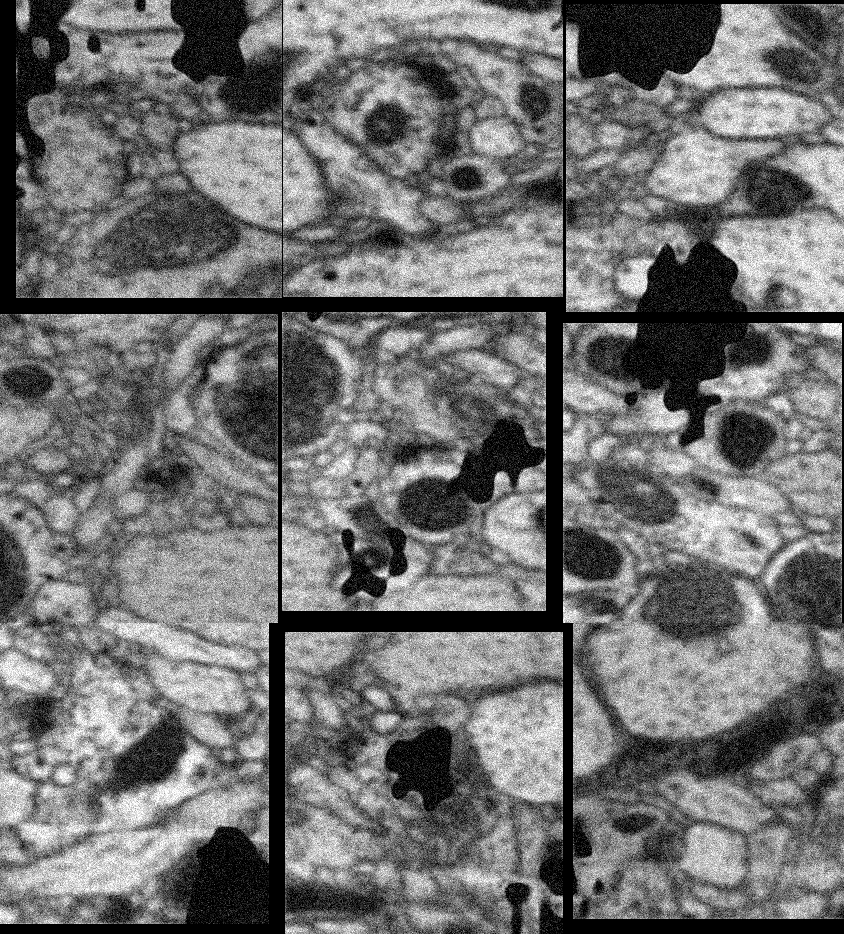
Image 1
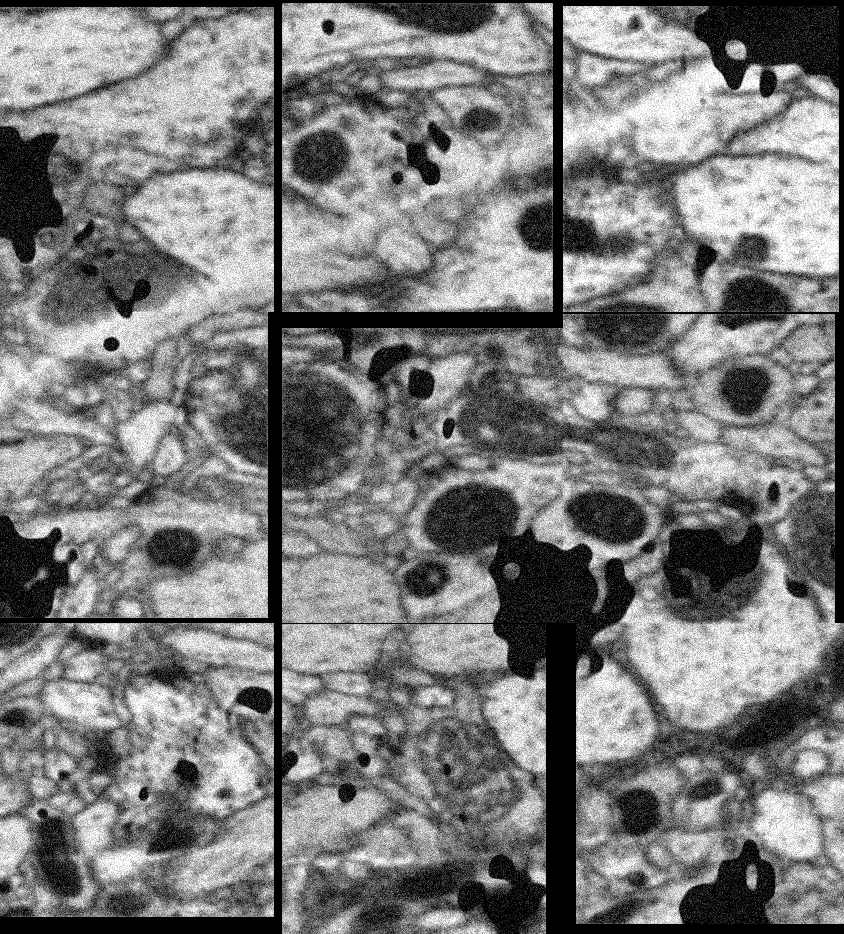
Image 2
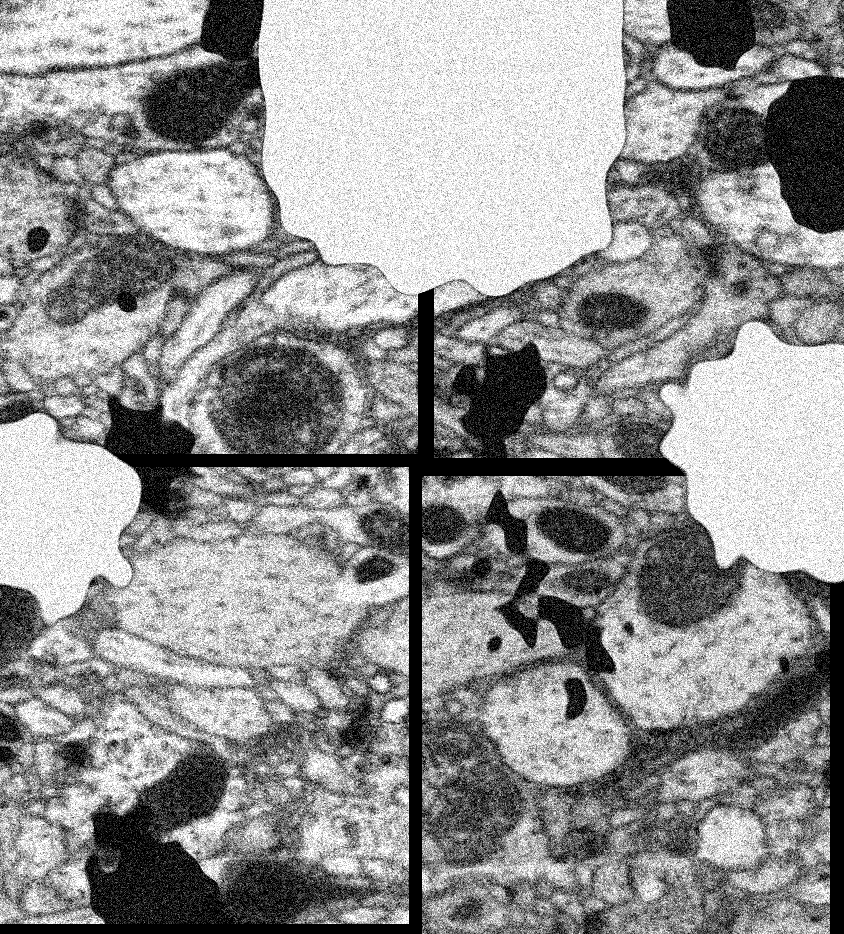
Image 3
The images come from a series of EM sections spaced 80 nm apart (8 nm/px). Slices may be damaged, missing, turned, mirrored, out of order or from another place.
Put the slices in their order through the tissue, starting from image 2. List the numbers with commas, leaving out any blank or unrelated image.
2, 1, 3

